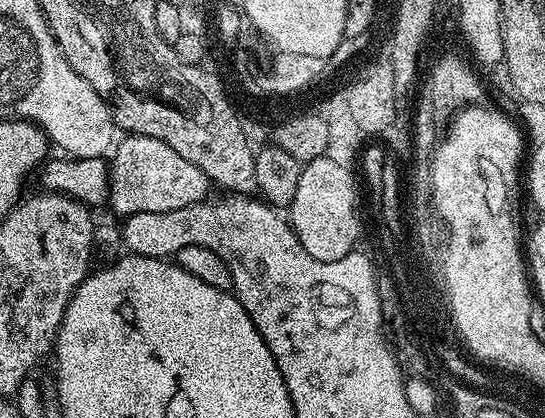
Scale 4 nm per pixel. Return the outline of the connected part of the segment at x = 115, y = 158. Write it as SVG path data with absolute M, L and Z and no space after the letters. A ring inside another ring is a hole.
M127 135L124 138L120 145L118 142L114 146L109 157L109 209L120 213L120 218L129 218L134 213L177 211L208 196L209 182L201 167L193 167L169 143L152 137Z

